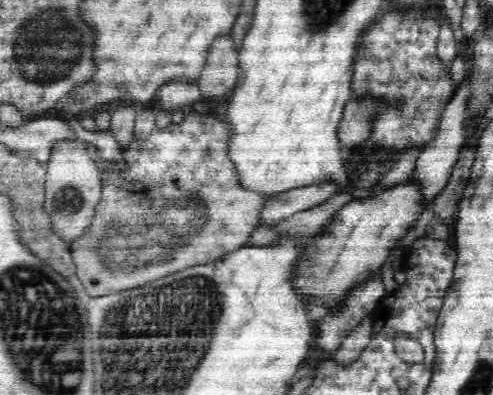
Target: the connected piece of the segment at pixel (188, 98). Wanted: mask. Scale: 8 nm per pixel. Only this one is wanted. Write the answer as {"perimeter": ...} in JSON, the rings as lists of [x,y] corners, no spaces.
{"perimeter":[[[182,78],[162,86],[156,92],[156,98],[160,102],[160,110],[172,114],[172,112],[188,110],[194,102],[200,101],[202,96],[196,82],[188,82]]]}

